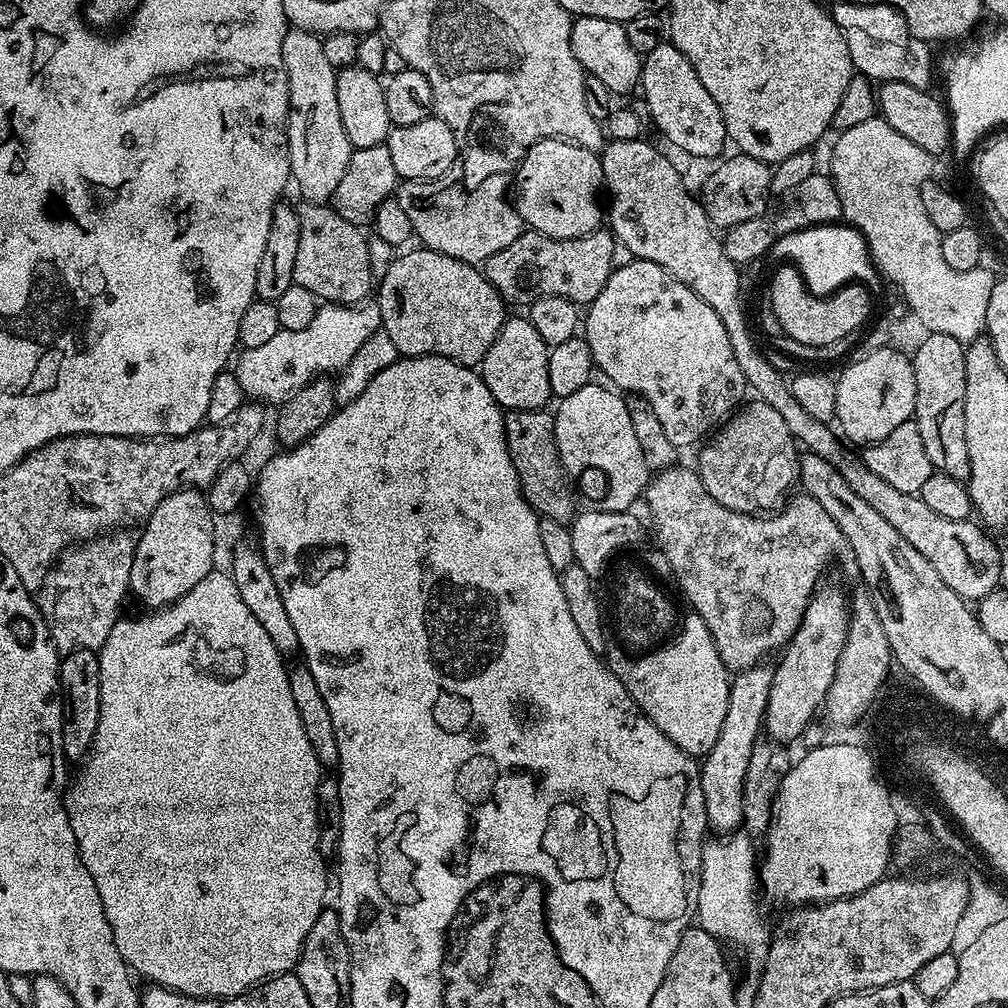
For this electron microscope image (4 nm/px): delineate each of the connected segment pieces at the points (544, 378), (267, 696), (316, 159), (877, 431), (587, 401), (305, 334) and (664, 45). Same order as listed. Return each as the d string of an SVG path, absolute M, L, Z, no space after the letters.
M509 315L505 319L498 338L494 338L490 350L486 350L478 365L480 377L486 382L486 390L494 394L501 409L514 412L534 410L544 408L547 400L553 399L548 369L549 351L550 345L542 342L538 330L534 330L527 315Z
M213 570L210 574L206 574L206 578L202 578L202 582L198 582L198 586L194 586L194 590L182 594L182 598L178 598L167 608L144 615L148 616L142 617L141 620L127 620L127 618L117 620L114 630L110 630L110 638L106 638L104 645L98 649L101 670L100 721L92 747L83 761L84 769L81 770L80 777L73 784L71 781L67 785L64 809L68 811L70 830L74 830L74 838L80 851L80 860L86 866L90 878L94 878L94 886L98 886L98 898L102 898L102 910L106 914L106 922L110 922L112 927L114 942L118 946L118 954L122 954L129 969L137 977L145 976L148 982L153 985L172 988L184 996L197 998L241 996L243 992L249 991L253 986L271 980L273 976L291 973L295 969L296 964L300 961L302 946L306 942L306 934L310 930L310 926L314 926L314 922L320 917L321 912L325 911L324 895L328 892L330 868L324 865L326 856L320 850L320 823L318 822L318 802L316 801L316 787L322 779L322 766L318 762L314 750L310 750L310 741L306 738L306 730L302 730L302 718L298 718L298 706L294 706L294 694L290 694L290 678L288 677L285 657L281 656L280 651L274 646L274 642L270 642L270 634L266 634L266 629L259 624L258 618L254 618L254 614L250 614L246 602L242 602L242 594L238 594L238 586L234 586L232 577L227 571Z
M292 28L282 38L282 62L288 79L288 161L290 162L291 183L300 191L300 200L309 204L328 204L338 181L350 166L352 143L346 138L342 127L342 113L338 111L338 90L336 89L337 68L329 63L323 50L323 39L315 32Z
M889 346L882 350L874 350L861 360L852 360L849 368L836 380L836 415L835 423L840 423L839 431L845 441L871 446L882 442L886 434L902 426L902 422L913 419L916 415L916 387L914 386L914 370L912 361L905 353Z
M599 383L582 386L582 390L563 397L557 403L560 405L554 408L556 452L560 455L560 464L569 481L575 485L581 497L584 495L592 503L589 505L595 506L601 512L626 512L633 507L632 503L639 496L641 499L642 493L647 489L650 469L642 454L642 446L638 446L638 437L634 435L634 425L630 422L625 397L619 391Z
M365 302L359 306L325 303L323 306L317 307L314 322L310 322L310 326L306 326L306 330L281 328L280 332L274 334L274 338L269 338L264 345L243 349L239 353L240 361L234 366L234 373L241 384L245 397L256 402L263 402L265 405L276 406L298 390L302 390L312 380L323 377L325 374L339 373L340 369L346 366L346 362L350 362L350 358L354 358L358 346L362 346L362 342L366 342L366 338L370 338L370 334L377 332L380 327L379 303Z
M661 42L658 46L654 46L654 50L647 52L640 66L638 88L641 93L644 91L644 104L648 107L649 116L647 119L649 121L652 119L656 123L657 130L678 151L685 152L688 156L697 156L700 160L713 159L712 161L715 161L721 155L719 152L723 150L724 144L729 143L722 110L718 110L718 102L714 102L714 98L710 98L706 86L702 86L702 82L698 82L698 74L694 74L694 66L690 66L690 62L686 58L686 54L682 54L682 50L678 50L671 42Z

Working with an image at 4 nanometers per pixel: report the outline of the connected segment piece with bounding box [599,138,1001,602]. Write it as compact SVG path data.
M644 138L608 140L599 153L602 174L604 175L603 187L606 189L606 204L607 207L608 204L612 207L609 212L607 209L606 220L607 223L608 220L612 223L610 231L616 237L619 247L623 251L625 248L629 252L627 254L629 257L654 262L658 266L662 266L662 270L666 270L674 278L678 278L678 282L690 286L690 290L694 290L694 294L698 294L698 298L702 298L702 302L706 302L710 306L710 310L714 310L714 314L718 314L718 318L722 318L722 326L726 326L726 334L730 338L730 350L734 350L734 358L738 358L738 366L744 375L745 385L751 391L753 388L759 399L778 410L793 439L801 445L804 443L803 447L807 451L818 454L818 458L826 458L826 462L830 462L830 466L834 466L834 470L838 470L838 474L842 474L842 478L846 478L846 486L850 486L850 490L854 490L854 494L858 494L858 498L863 498L866 506L878 510L878 514L882 514L882 518L886 518L886 522L890 522L890 526L894 526L894 530L898 530L898 534L902 534L902 538L906 538L906 542L910 542L910 546L914 546L914 550L918 550L918 554L922 554L922 558L926 558L926 562L930 562L930 566L934 566L934 570L938 570L942 582L946 582L946 586L950 586L950 590L954 590L954 594L958 594L963 600L969 602L979 602L983 596L989 596L991 592L995 592L1001 583L1000 552L996 549L995 542L987 536L989 533L975 519L942 518L942 514L934 514L934 510L930 510L930 506L926 506L926 502L922 502L919 495L894 490L894 486L890 486L890 482L883 481L882 478L878 478L878 474L870 471L858 459L857 453L855 456L854 453L847 452L844 449L846 447L845 441L835 431L832 433L825 421L816 420L811 414L806 414L806 410L802 410L802 406L798 406L798 398L794 398L791 383L786 379L786 376L784 380L783 374L760 353L760 348L756 345L751 330L748 329L748 320L744 317L742 302L744 300L739 290L739 267L726 254L721 237L708 220L703 203L697 197L695 200L688 193L688 188L684 185L679 170L654 145L647 144L646 141L647 139Z

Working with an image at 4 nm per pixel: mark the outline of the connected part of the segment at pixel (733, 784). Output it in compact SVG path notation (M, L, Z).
M761 662L731 677L728 686L730 698L726 702L726 719L722 721L722 731L718 733L718 742L714 742L699 765L700 785L706 798L706 818L713 833L734 832L744 823L742 786L746 782L746 765L750 762L750 750L754 750L762 734L766 706L770 702L773 671L773 665Z

